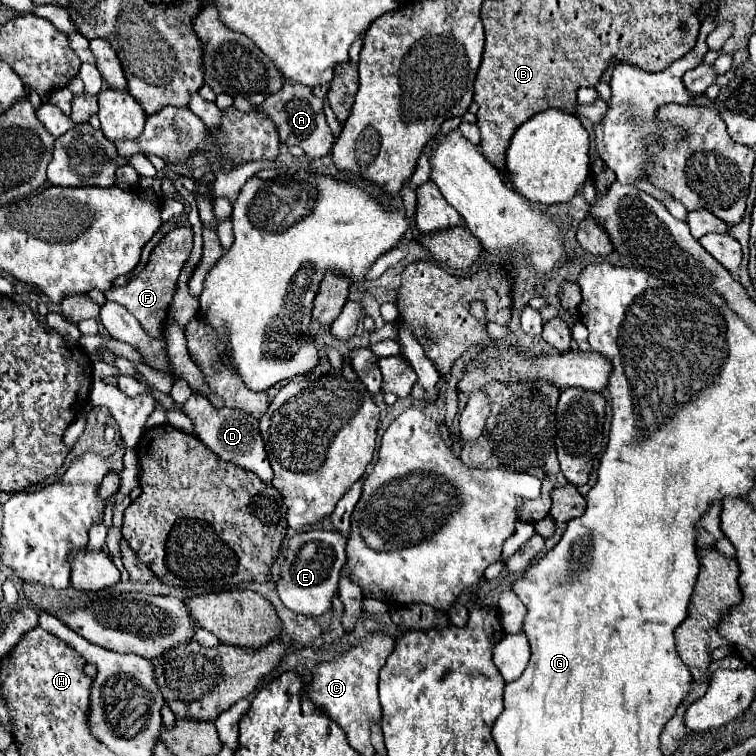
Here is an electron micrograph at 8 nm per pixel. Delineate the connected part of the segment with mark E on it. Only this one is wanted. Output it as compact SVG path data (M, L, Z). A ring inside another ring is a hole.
M306 531L290 537L280 561L276 591L280 601L294 613L302 615L324 615L330 609L332 597L338 593L338 579L342 565L346 563L346 539L336 531ZM324 545L324 547L322 547Z

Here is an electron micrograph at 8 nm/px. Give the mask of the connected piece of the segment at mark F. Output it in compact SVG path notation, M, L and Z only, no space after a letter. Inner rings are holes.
M180 227L180 229L172 229L168 231L162 241L152 249L146 267L126 285L116 287L116 289L108 289L104 295L108 301L120 303L122 307L126 307L144 327L144 331L154 337L154 339L162 339L162 331L164 331L164 323L168 317L168 309L172 305L172 297L176 293L176 283L178 283L178 275L184 267L184 263L188 261L192 253L192 229L190 227Z

